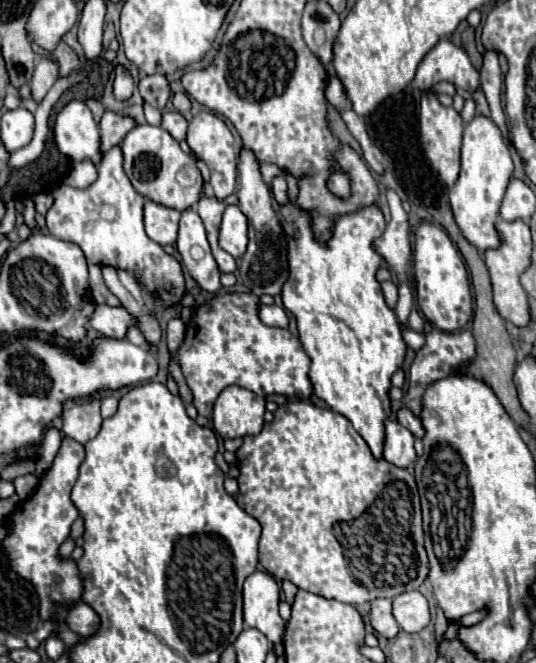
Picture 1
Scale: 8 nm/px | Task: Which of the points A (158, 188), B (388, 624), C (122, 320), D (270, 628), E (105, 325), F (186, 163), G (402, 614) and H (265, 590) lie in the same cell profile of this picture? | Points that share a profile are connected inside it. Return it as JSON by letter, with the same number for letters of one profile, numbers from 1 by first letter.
{"A":1,"B":2,"C":3,"D":4,"E":3,"F":1,"G":5,"H":4}

